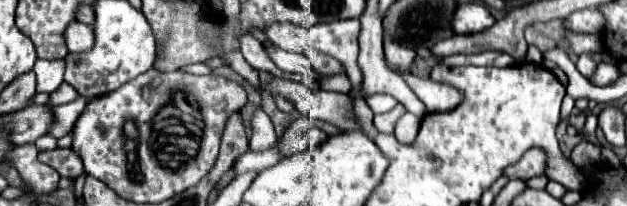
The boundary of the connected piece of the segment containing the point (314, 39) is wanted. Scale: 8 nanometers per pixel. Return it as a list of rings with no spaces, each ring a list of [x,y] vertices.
[[[354,18],[354,20],[318,24],[308,28],[308,46],[340,60],[346,66],[353,89],[362,84],[362,72],[358,70],[358,64],[356,64],[358,26],[360,22]]]

